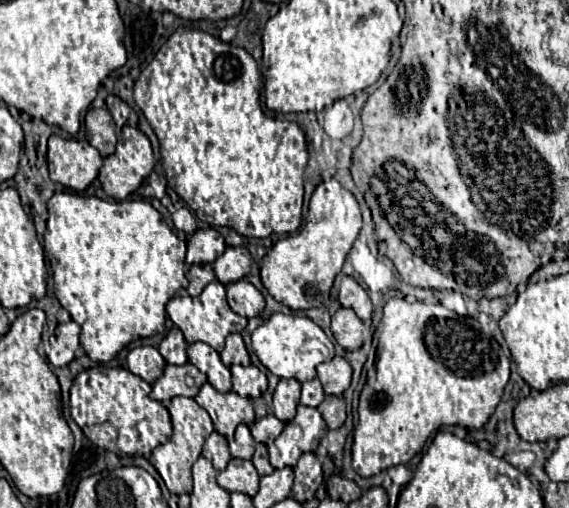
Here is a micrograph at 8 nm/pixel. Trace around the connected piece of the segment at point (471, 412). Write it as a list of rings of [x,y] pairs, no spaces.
[[[389,299],[377,345],[375,381],[367,381],[359,397],[359,425],[353,435],[353,469],[361,477],[371,477],[391,465],[407,463],[425,447],[429,435],[443,425],[481,429],[501,401],[509,381],[509,365],[509,357],[501,345],[491,335],[485,335],[475,319],[459,317],[441,303],[427,305],[423,301]]]

